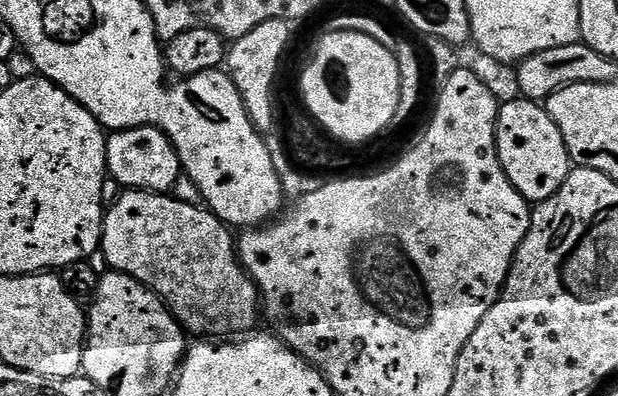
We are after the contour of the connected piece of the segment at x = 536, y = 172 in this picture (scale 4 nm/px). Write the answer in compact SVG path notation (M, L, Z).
M517 98L498 109L498 157L504 174L518 193L531 202L552 198L570 177L572 161L564 138L539 101Z

